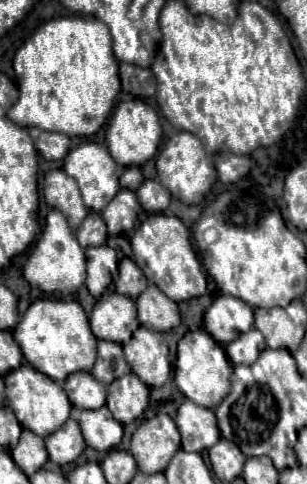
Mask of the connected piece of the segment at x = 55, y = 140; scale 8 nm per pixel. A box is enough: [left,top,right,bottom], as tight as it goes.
[29,128,69,160]

